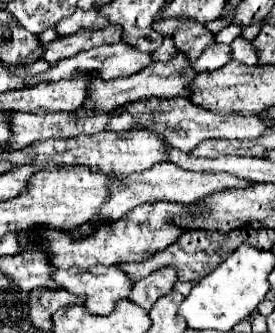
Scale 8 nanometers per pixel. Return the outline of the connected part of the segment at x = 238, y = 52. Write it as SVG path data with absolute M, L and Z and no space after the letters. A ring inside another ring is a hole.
M235 38L235 40L231 42L231 56L233 56L233 60L237 60L237 62L243 62L243 64L247 64L247 66L253 66L253 64L257 64L257 54L253 52L251 40Z

